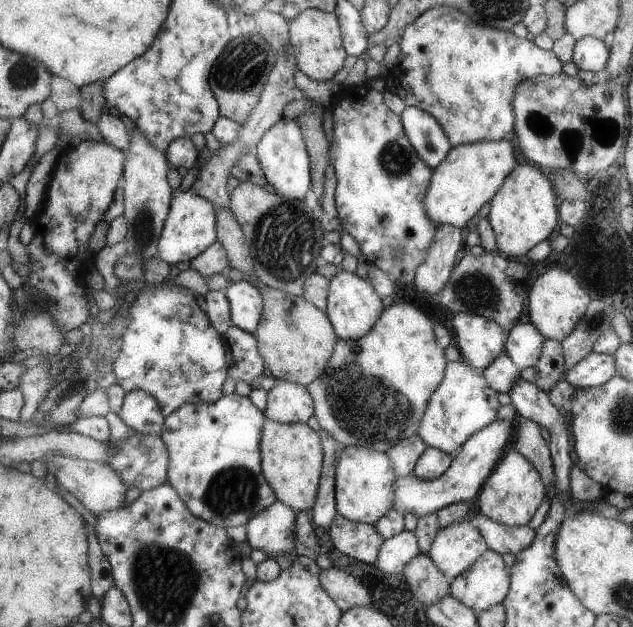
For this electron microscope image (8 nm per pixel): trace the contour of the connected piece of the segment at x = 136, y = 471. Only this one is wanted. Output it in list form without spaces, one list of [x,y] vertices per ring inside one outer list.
[[[138,432],[124,441],[115,442],[109,439],[107,443],[114,449],[108,463],[122,475],[129,487],[137,487],[141,491],[145,491],[169,483],[168,447],[161,436]]]

